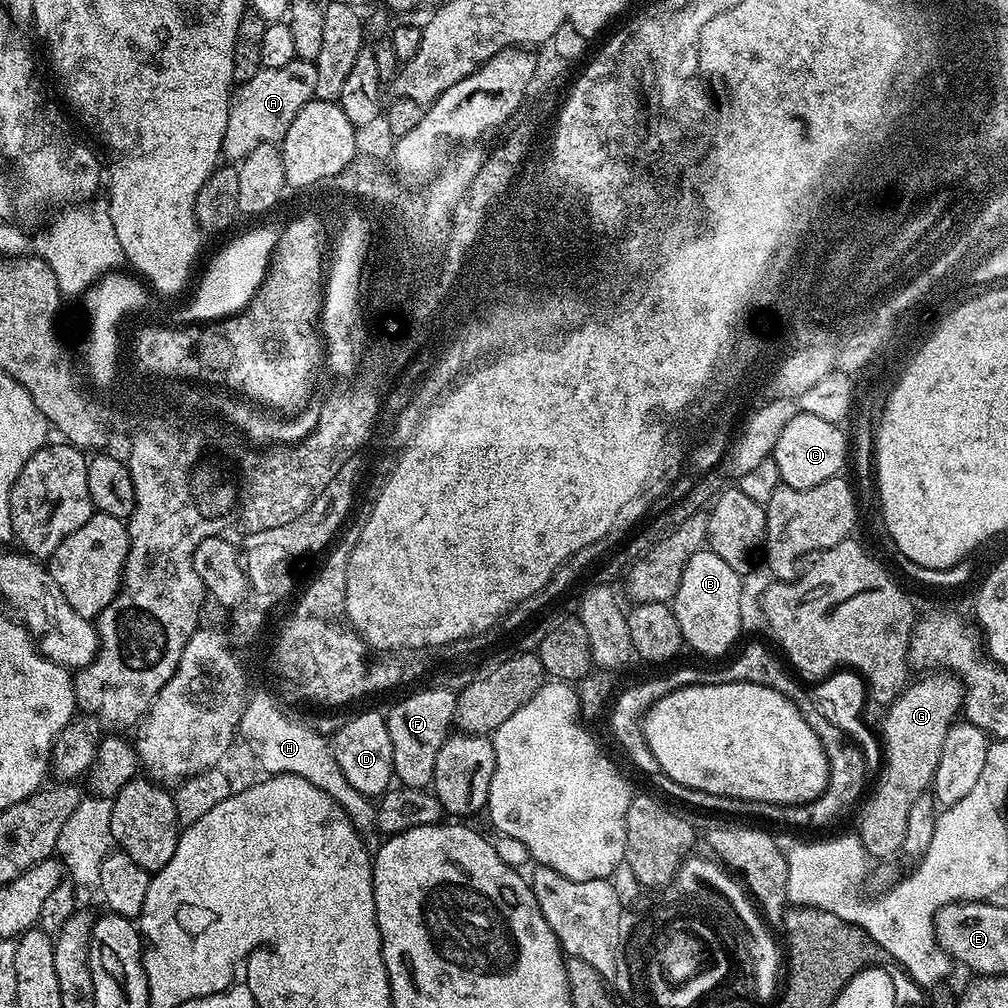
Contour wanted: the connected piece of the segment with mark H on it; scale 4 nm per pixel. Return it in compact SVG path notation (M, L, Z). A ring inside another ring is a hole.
M255 690L245 701L243 716L244 730L250 730L250 742L256 752L262 752L262 768L269 775L290 773L306 778L314 786L326 790L335 801L346 810L355 827L362 832L373 829L376 822L375 803L346 780L344 772L338 766L337 758L332 752L329 739L314 729L290 718L279 706L277 700L266 690ZM262 722L266 722L266 738L262 732Z

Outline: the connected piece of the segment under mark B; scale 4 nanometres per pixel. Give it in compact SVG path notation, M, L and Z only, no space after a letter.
M710 550L695 552L690 559L684 563L682 570L682 582L678 582L676 596L670 602L674 615L678 618L678 626L684 635L684 643L690 649L701 652L704 656L720 656L732 648L732 643L742 635L741 611L742 601L740 598L741 573L735 572L718 554Z

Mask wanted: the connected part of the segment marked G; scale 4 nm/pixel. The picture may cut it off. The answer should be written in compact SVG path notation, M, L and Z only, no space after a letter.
M932 670L921 676L924 677L921 680L913 679L904 691L887 705L884 736L882 732L882 767L878 772L880 777L877 778L873 788L871 785L863 801L864 809L862 809L863 804L859 809L861 812L858 835L869 857L875 859L877 856L878 859L884 860L887 856L897 855L901 851L903 838L906 836L906 820L910 815L910 806L914 806L914 802L918 802L918 798L931 789L932 776L939 766L943 739L948 728L957 722L964 706L965 690L959 676L947 670Z

